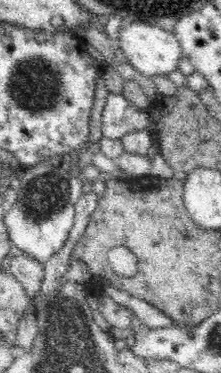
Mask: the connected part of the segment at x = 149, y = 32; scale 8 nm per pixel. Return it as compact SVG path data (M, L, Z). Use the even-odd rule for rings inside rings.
M144 23L121 28L116 46L122 49L127 62L146 77L164 76L178 68L183 50L173 32Z

